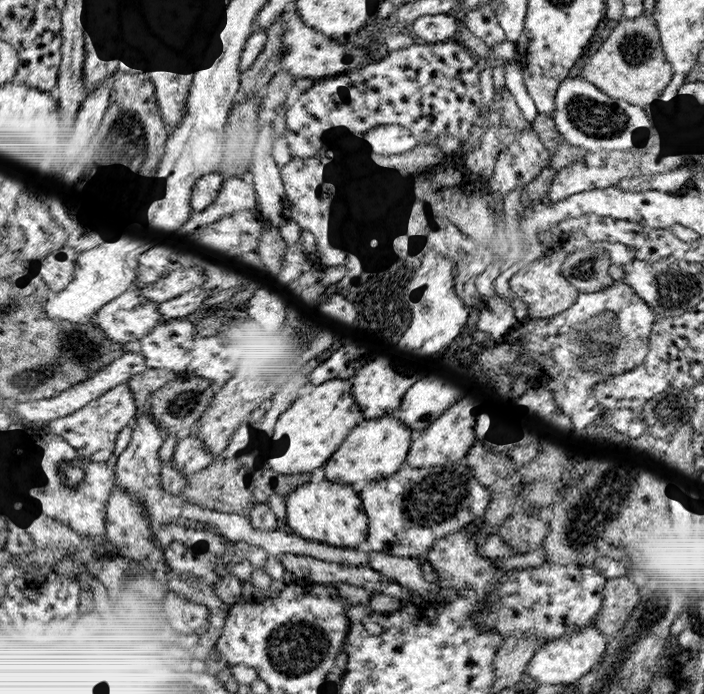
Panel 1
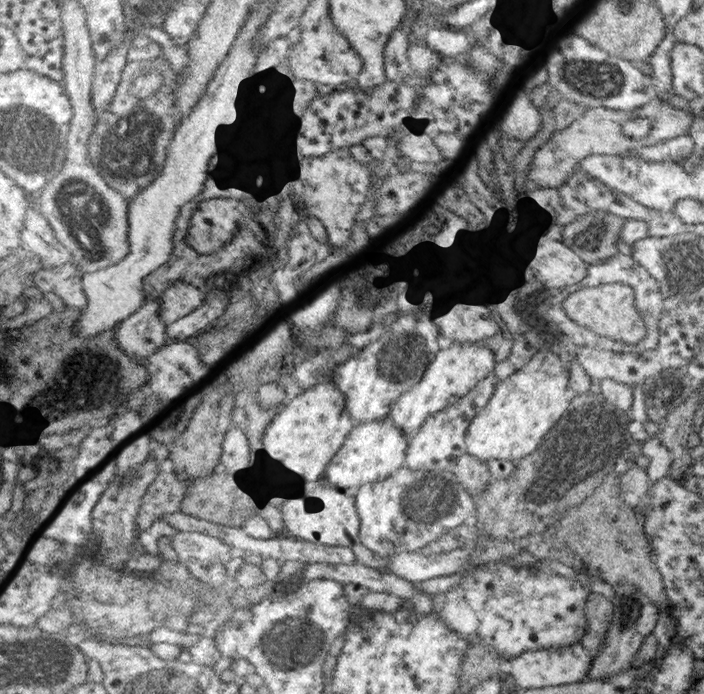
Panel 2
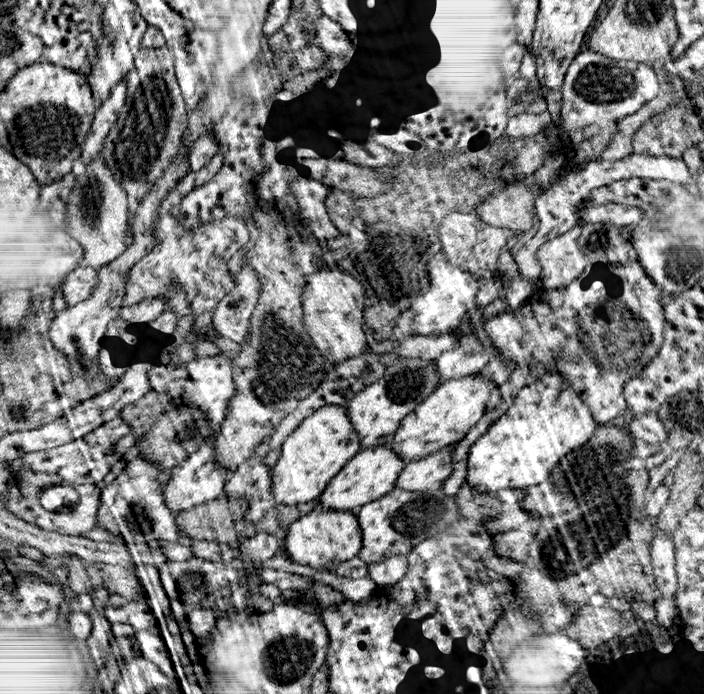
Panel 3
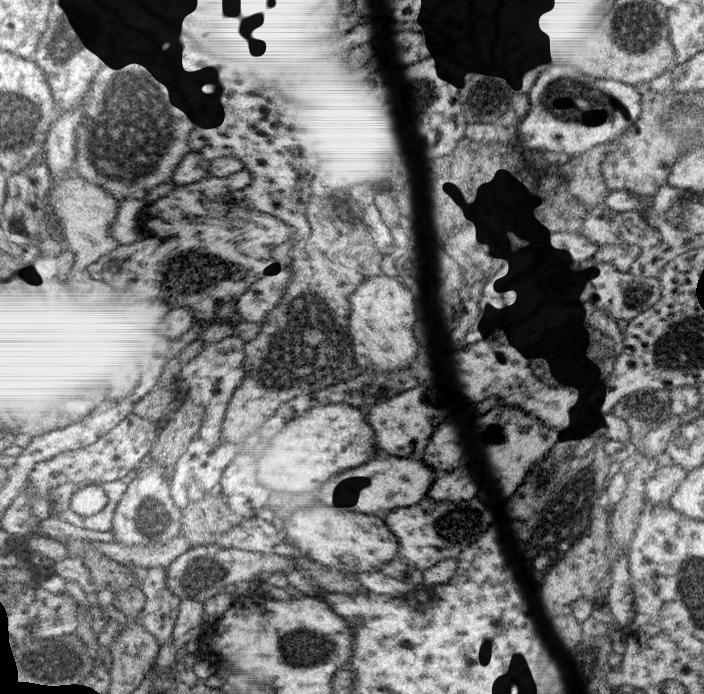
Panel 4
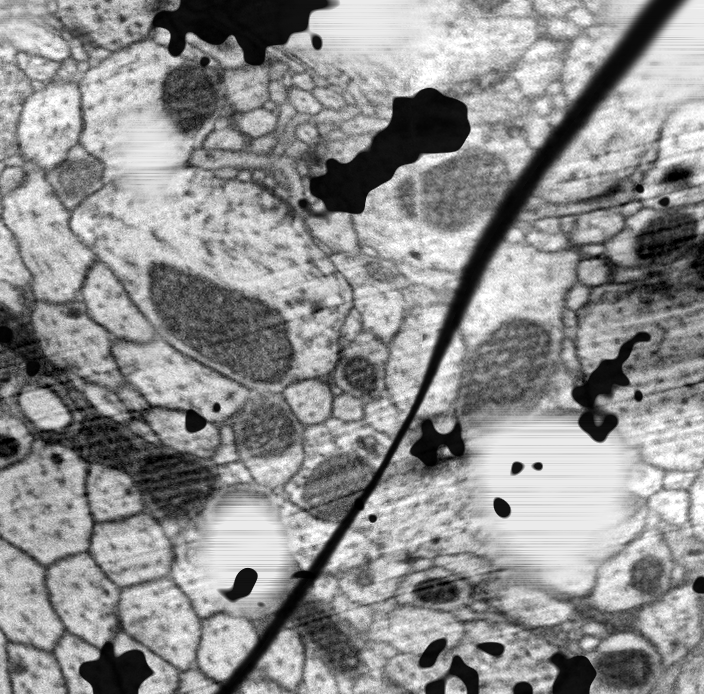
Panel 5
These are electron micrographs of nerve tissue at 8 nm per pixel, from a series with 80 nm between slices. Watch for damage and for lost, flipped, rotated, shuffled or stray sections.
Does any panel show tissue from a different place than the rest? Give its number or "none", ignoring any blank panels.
5

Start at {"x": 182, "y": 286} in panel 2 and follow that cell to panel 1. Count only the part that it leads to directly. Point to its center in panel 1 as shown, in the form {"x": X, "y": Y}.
{"x": 179, "y": 281}

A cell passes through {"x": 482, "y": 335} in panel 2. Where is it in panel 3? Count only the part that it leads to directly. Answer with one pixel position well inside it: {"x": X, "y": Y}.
{"x": 469, "y": 357}

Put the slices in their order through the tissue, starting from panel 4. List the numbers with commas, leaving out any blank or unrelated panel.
4, 3, 1, 2

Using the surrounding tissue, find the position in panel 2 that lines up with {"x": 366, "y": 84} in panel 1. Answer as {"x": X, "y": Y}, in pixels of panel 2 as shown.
{"x": 385, "y": 94}

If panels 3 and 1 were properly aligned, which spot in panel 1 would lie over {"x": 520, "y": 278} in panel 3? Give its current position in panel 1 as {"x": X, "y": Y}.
{"x": 499, "y": 308}

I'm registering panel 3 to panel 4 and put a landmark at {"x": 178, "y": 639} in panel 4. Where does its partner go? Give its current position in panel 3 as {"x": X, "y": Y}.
{"x": 166, "y": 645}

